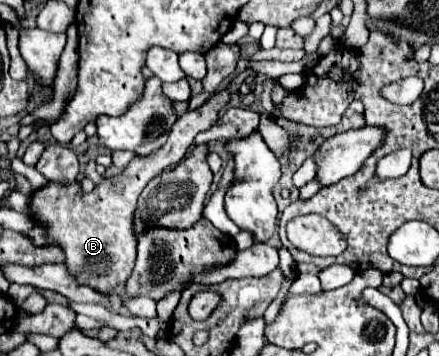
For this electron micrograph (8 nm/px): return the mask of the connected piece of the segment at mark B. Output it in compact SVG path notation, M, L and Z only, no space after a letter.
M223 89L215 93L209 101L205 101L199 109L187 111L177 119L169 133L169 141L151 155L133 157L133 161L125 167L125 171L115 177L103 179L91 193L81 191L81 183L73 181L71 185L49 183L47 187L33 193L33 221L47 227L47 233L63 247L65 265L83 285L89 285L95 291L113 291L121 283L129 279L135 263L137 239L133 233L133 211L137 205L137 197L145 189L145 185L165 171L171 165L177 165L187 149L193 145L197 133L207 131L217 123L217 115L231 101L231 91Z

